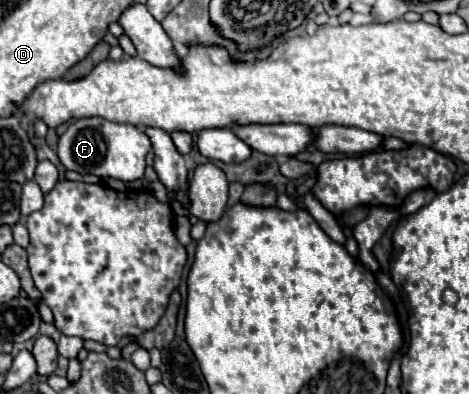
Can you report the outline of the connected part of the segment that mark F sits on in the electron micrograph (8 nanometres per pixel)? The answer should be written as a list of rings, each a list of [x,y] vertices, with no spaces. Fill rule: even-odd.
[[[81,118],[69,124],[65,134],[59,138],[57,156],[67,170],[81,176],[93,174],[99,178],[117,178],[123,182],[133,182],[143,178],[145,156],[151,150],[151,140],[147,134],[133,124],[117,124],[103,118]]]

